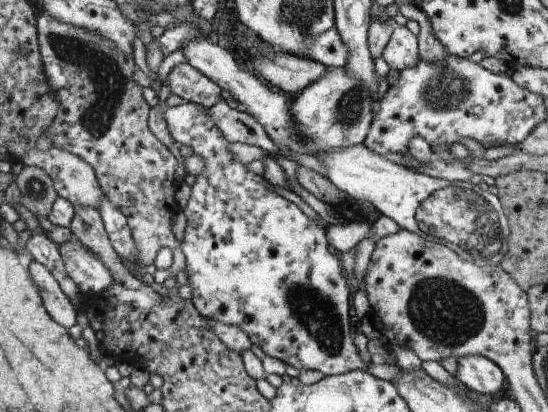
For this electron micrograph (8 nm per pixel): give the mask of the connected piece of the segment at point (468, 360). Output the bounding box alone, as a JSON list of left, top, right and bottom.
[456,356,505,395]

